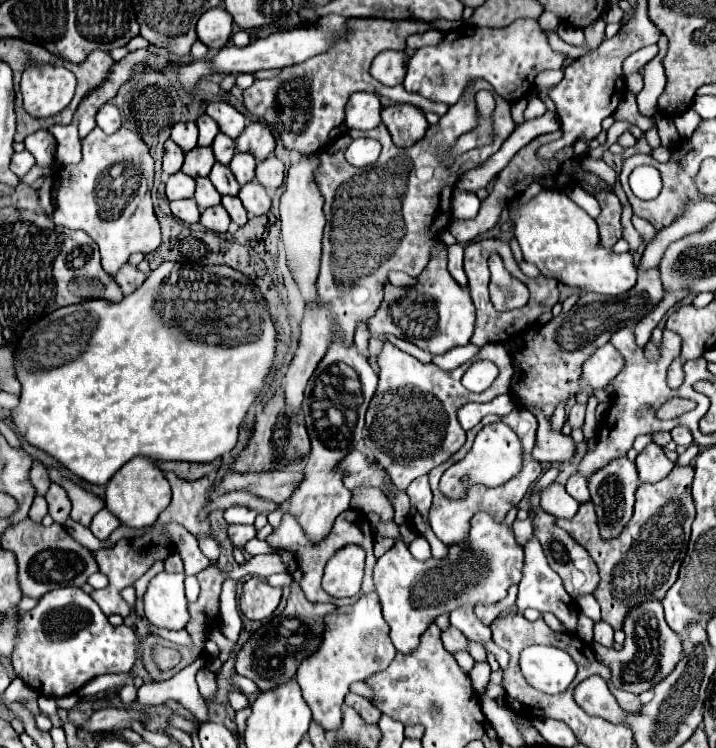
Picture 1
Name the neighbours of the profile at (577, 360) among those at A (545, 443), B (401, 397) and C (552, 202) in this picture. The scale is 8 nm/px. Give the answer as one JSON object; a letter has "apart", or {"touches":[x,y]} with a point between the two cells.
{"A":{"touches":[541,411]},"B":{"touches":[512,372]},"C":{"touches":[608,294]}}

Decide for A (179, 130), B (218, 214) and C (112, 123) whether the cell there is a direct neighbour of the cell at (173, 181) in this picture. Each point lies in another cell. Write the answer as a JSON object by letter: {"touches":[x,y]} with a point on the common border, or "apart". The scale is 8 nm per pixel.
{"A":"apart","B":"apart","C":"apart"}

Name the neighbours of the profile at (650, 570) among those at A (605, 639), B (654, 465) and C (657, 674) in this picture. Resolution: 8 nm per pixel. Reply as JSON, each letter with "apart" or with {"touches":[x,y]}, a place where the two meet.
{"A":{"touches":[609,624]},"B":{"touches":[660,479]},"C":{"touches":[634,606]}}

